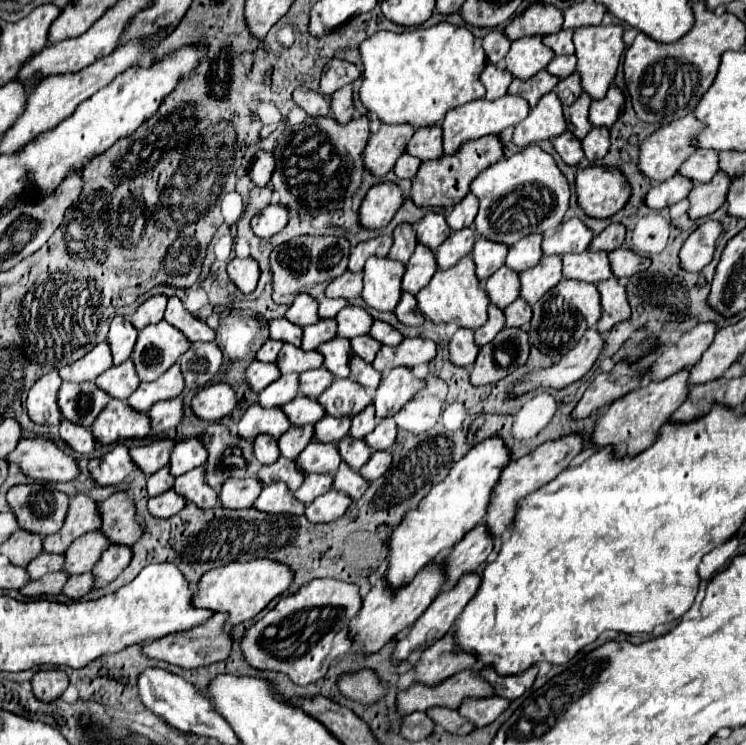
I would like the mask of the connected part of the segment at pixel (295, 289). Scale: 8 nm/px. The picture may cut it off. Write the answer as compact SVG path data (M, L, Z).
M296 236L286 244L280 244L270 254L270 264L274 272L274 302L290 306L294 298L302 292L320 296L326 286L340 274L348 270L350 242L342 236Z

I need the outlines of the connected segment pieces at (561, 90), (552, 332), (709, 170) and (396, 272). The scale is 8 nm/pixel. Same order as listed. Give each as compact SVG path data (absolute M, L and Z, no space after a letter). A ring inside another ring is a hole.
M574 72L568 78L560 80L556 86L556 94L564 106L570 106L580 94L582 94L582 84L580 84L580 74Z
M564 278L562 282L558 282L554 290L546 292L532 306L532 310L534 310L534 316L530 322L530 344L534 344L542 354L548 354L552 358L568 354L568 350L574 344L578 344L584 332L598 324L600 314L602 314L596 284L582 282L582 280L570 280L570 278Z
M700 148L682 164L680 172L694 182L708 182L718 170L718 150Z
M372 256L364 266L362 298L376 310L394 310L402 298L402 274L406 266L388 256Z

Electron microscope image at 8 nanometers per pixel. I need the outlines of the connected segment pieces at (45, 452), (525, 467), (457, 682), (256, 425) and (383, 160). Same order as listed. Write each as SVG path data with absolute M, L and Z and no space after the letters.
M22 438L8 464L18 464L34 480L70 482L82 474L76 458L66 454L50 438Z
M568 434L564 438L548 440L548 442L540 444L530 454L526 454L526 456L510 462L506 466L506 470L502 472L502 478L500 478L498 486L494 488L494 498L492 498L492 502L488 506L488 512L486 512L486 526L488 526L490 534L494 536L494 556L500 550L500 536L502 536L502 532L510 526L510 522L514 522L514 516L516 516L516 510L518 510L520 500L524 500L534 490L538 490L546 482L554 480L562 470L566 470L568 464L572 462L572 458L576 454L580 454L582 448L584 448L582 436L580 434Z
M462 670L460 674L454 674L452 678L446 678L434 686L416 682L406 690L396 690L394 704L398 706L400 714L412 714L416 710L428 710L432 706L458 708L460 702L468 696L486 698L492 694L494 690L490 690L490 686L486 686L486 682L482 682L482 678L478 678L474 670Z
M252 404L252 406L248 406L242 420L238 422L238 436L256 438L258 434L270 434L270 436L278 438L290 426L292 424L280 406L264 408L260 404Z
M382 124L382 128L370 136L368 146L364 150L364 164L376 176L384 176L392 170L398 156L406 150L410 138L414 134L412 124Z

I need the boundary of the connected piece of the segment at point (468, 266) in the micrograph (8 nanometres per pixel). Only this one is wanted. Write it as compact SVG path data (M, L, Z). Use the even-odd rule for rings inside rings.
M464 256L454 268L448 270L436 270L436 274L432 276L430 284L416 294L418 300L418 308L420 312L434 320L434 322L456 322L462 328L480 328L486 318L488 318L488 306L490 306L490 298L488 292L482 288L482 282L476 276L476 266L472 256Z

